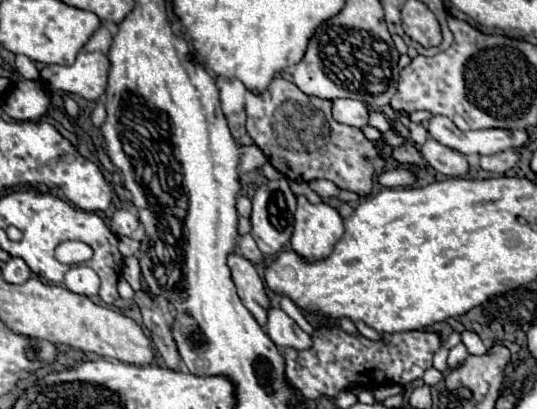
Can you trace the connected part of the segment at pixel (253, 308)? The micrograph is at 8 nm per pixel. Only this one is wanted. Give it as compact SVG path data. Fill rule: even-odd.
M232 252L228 256L228 268L232 274L232 282L238 288L238 296L242 304L250 310L250 314L256 318L260 326L266 324L266 312L268 312L268 298L266 298L266 286L262 278L258 276L254 264L244 258L238 252Z

